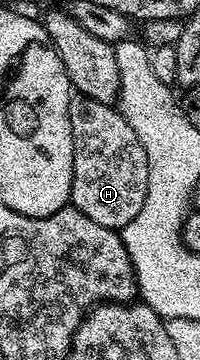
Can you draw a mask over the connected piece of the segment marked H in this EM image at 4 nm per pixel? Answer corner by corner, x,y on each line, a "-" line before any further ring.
75,92
71,96
68,119
72,123
74,140
70,205
102,227
121,230
136,217
136,211
140,211
144,203
148,183
148,159
144,155
144,147
140,147
140,139
136,139
136,131
128,127
128,123
122,119
121,113
114,105
105,105
84,93

